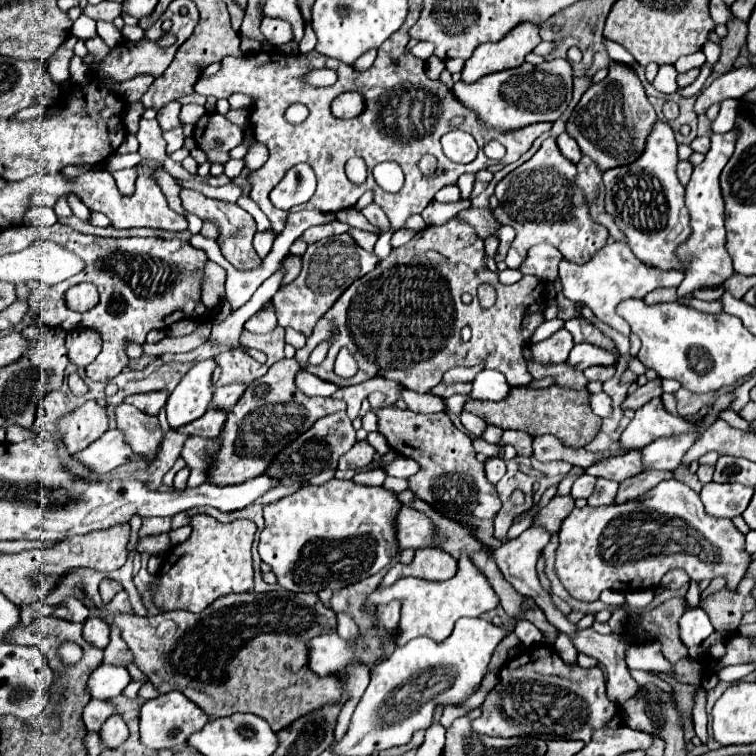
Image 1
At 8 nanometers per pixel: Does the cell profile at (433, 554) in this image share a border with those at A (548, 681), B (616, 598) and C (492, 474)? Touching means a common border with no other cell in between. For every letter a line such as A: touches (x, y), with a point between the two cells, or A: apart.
A: apart
B: apart
C: apart

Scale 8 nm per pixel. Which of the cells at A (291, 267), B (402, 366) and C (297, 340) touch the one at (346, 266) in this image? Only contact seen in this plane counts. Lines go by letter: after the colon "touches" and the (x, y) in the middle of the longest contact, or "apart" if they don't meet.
A: touches (298, 274)
B: touches (341, 294)
C: touches (297, 330)

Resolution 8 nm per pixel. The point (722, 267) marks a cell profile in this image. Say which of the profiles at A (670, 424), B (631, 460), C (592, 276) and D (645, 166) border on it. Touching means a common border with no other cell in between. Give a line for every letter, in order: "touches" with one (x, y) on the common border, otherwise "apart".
A: apart
B: apart
C: touches (682, 280)
D: touches (689, 223)

